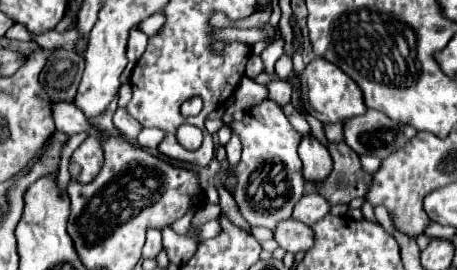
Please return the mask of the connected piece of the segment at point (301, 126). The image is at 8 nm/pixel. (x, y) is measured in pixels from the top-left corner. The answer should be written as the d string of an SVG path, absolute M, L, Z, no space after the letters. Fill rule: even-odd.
M285 104L285 106L283 106L283 112L285 112L285 116L289 118L289 122L295 126L297 132L301 132L301 134L309 134L309 132L311 132L307 120L305 120L291 104Z

